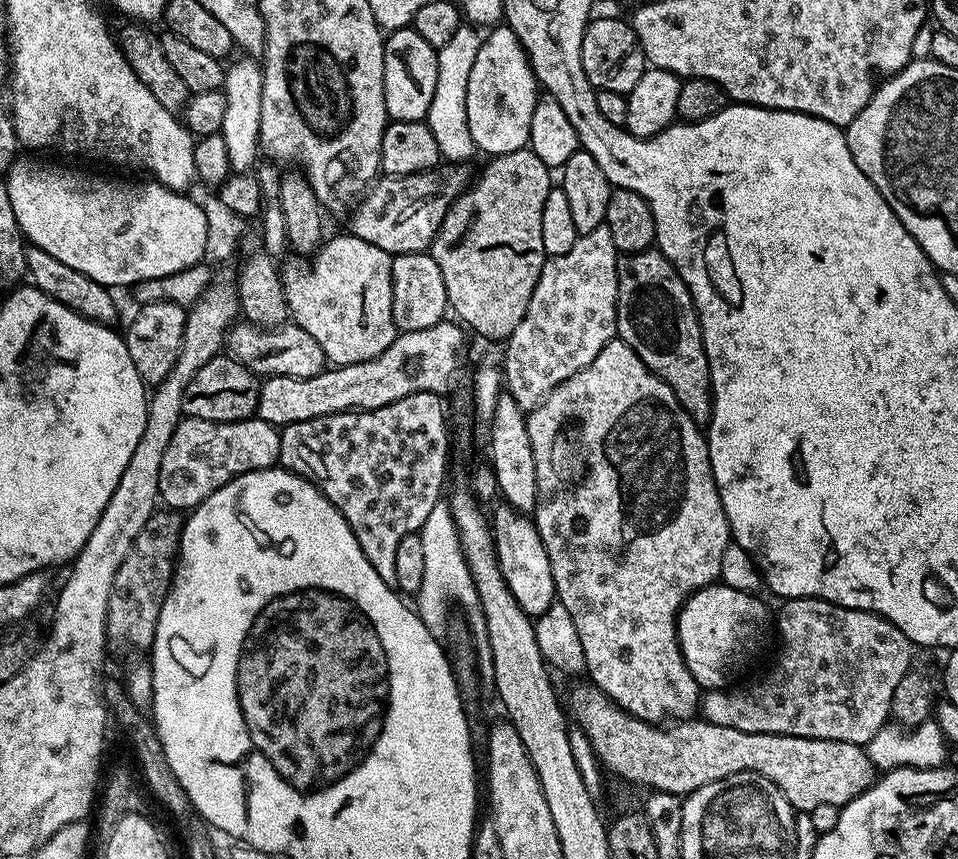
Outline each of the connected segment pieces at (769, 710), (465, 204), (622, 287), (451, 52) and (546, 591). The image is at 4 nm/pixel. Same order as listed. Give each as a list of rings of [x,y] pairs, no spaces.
[[[817,596],[784,600],[781,605],[780,613],[774,616],[774,624],[776,620],[780,631],[780,649],[772,669],[757,684],[745,688],[705,691],[699,715],[714,726],[730,726],[750,734],[782,734],[867,745],[889,721],[894,690],[913,667],[912,641],[877,612],[843,608]]]
[[[528,146],[505,156],[493,156],[487,162],[480,177],[465,187],[450,206],[446,218],[442,218],[442,226],[438,226],[432,239],[430,255],[438,262],[438,270],[442,270],[448,307],[453,313],[456,311],[455,319],[488,340],[504,342],[514,334],[518,322],[522,322],[526,306],[530,306],[530,294],[534,294],[534,286],[538,286],[546,259],[542,246],[542,206],[554,180],[542,158]]]
[[[659,250],[646,252],[630,252],[616,257],[616,277],[618,278],[618,298],[616,299],[616,336],[632,347],[634,354],[642,358],[642,362],[678,398],[682,410],[690,414],[690,418],[698,425],[707,425],[712,419],[712,379],[708,369],[708,359],[704,349],[704,339],[700,329],[700,319],[696,316],[696,308],[692,305],[692,296],[683,278],[670,261]]]
[[[461,26],[454,30],[454,38],[446,42],[436,53],[438,58],[438,86],[434,86],[434,102],[430,102],[430,110],[426,117],[428,129],[434,134],[434,142],[438,142],[441,157],[448,162],[464,162],[478,149],[474,138],[470,138],[470,126],[466,122],[466,82],[470,82],[470,66],[474,66],[474,58],[478,58],[481,33],[475,27]]]
[[[500,506],[496,513],[491,513],[490,523],[500,573],[504,575],[510,594],[514,594],[518,606],[527,616],[543,616],[556,600],[556,587],[550,570],[550,558],[535,523],[527,515],[507,506]]]

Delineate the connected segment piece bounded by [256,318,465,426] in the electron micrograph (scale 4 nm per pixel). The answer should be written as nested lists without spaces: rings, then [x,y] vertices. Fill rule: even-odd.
[[[445,318],[426,330],[400,332],[378,358],[366,362],[332,366],[314,378],[269,376],[260,386],[256,416],[268,424],[283,426],[326,414],[374,410],[419,392],[447,393],[464,356],[463,331],[459,323]]]

